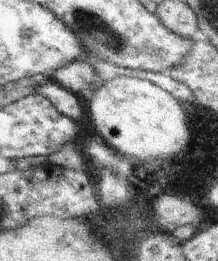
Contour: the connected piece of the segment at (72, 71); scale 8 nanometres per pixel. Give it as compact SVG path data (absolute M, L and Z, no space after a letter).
M89 60L77 61L64 66L62 69L57 69L51 78L68 88L72 93L84 98L88 96L95 84L103 82L97 77L92 62Z

